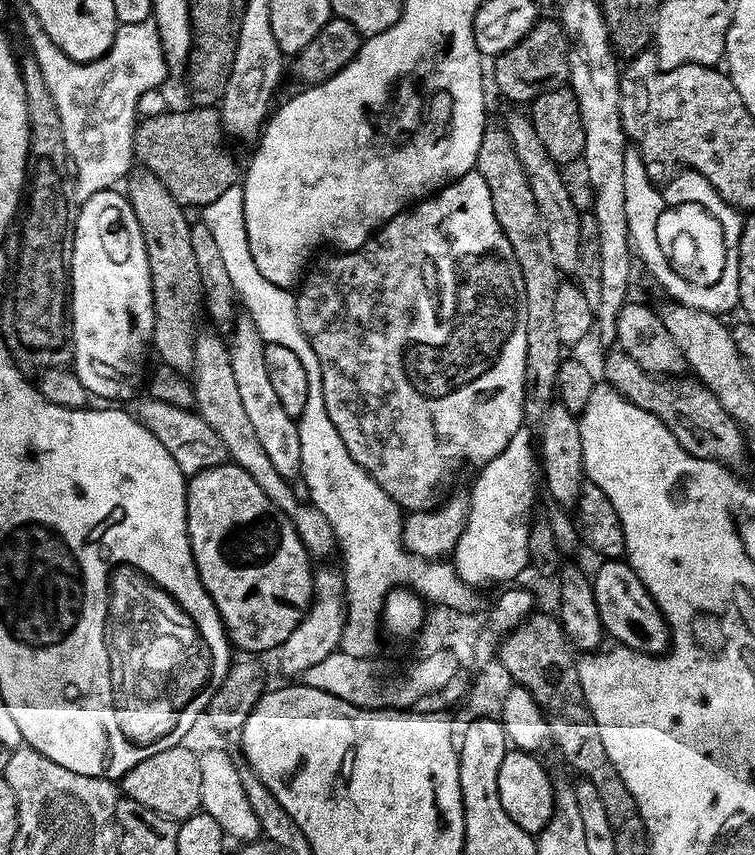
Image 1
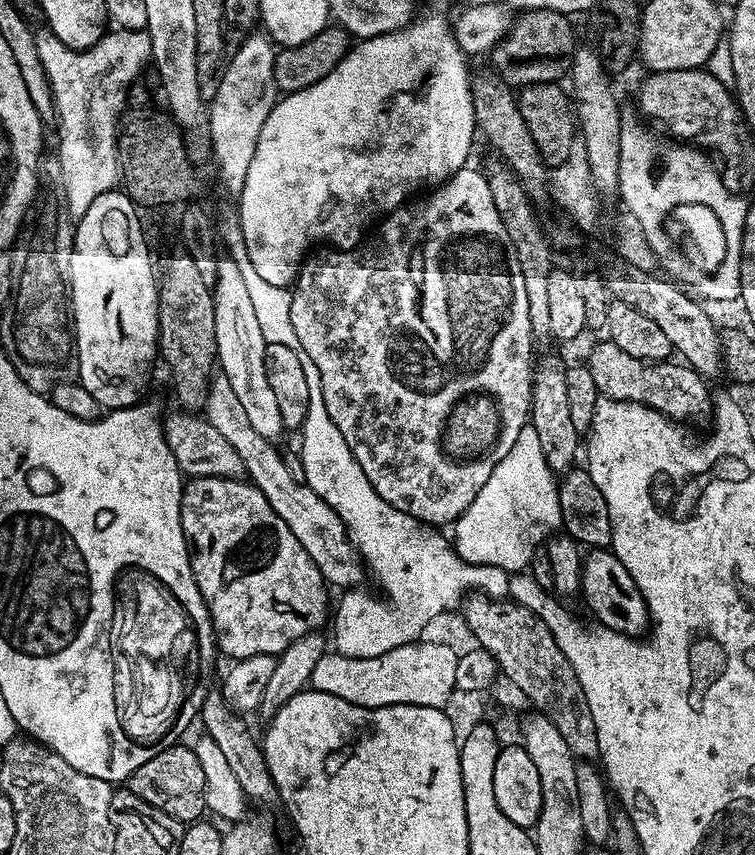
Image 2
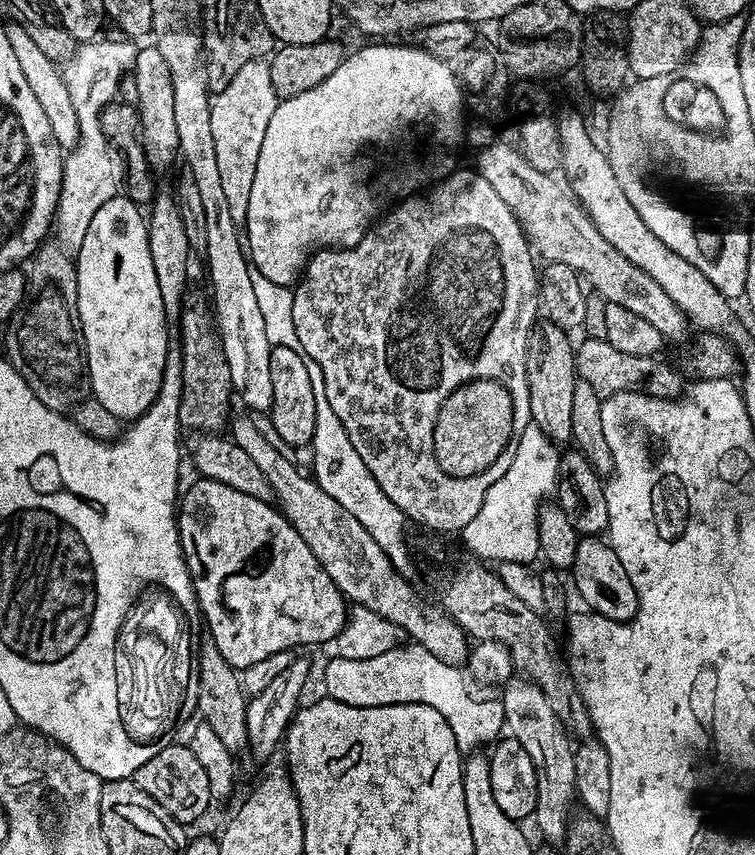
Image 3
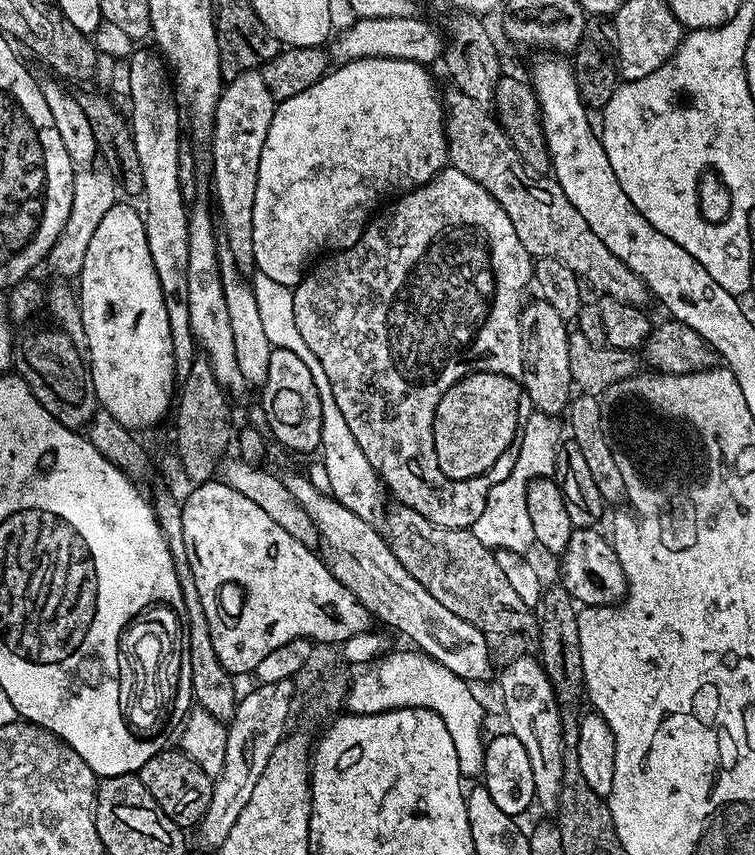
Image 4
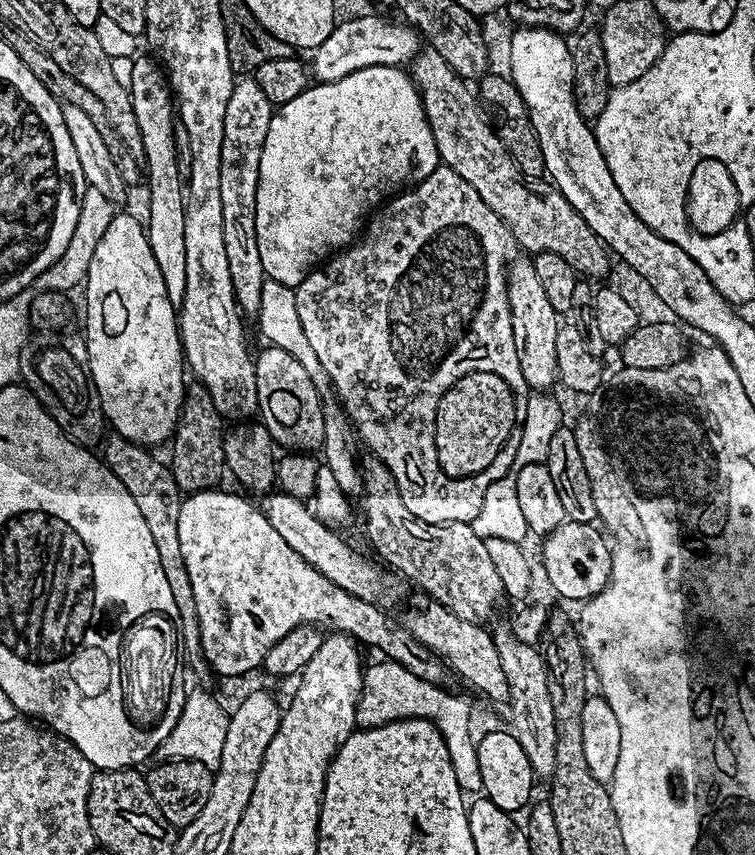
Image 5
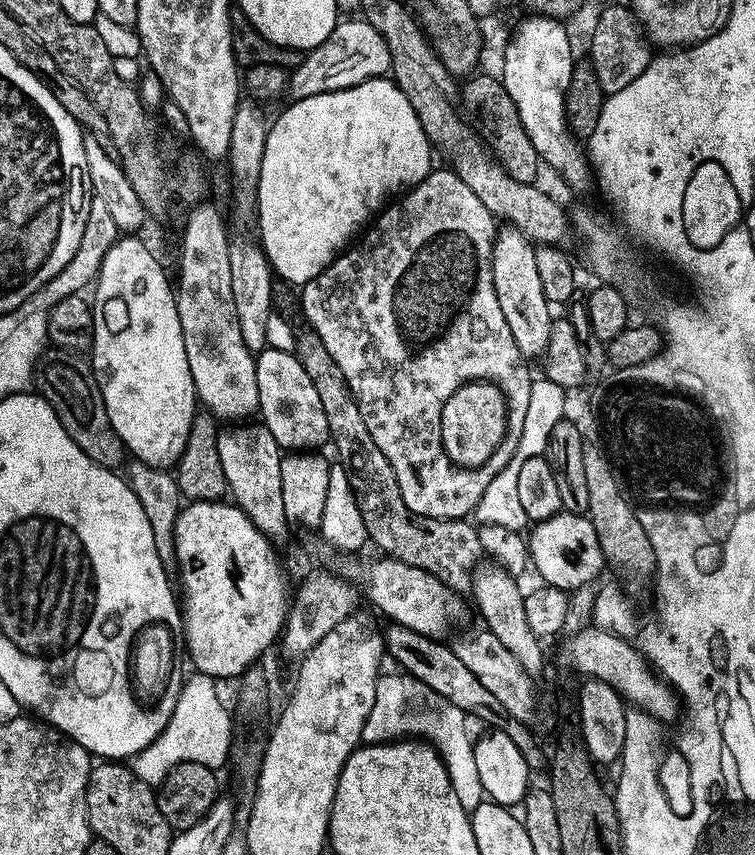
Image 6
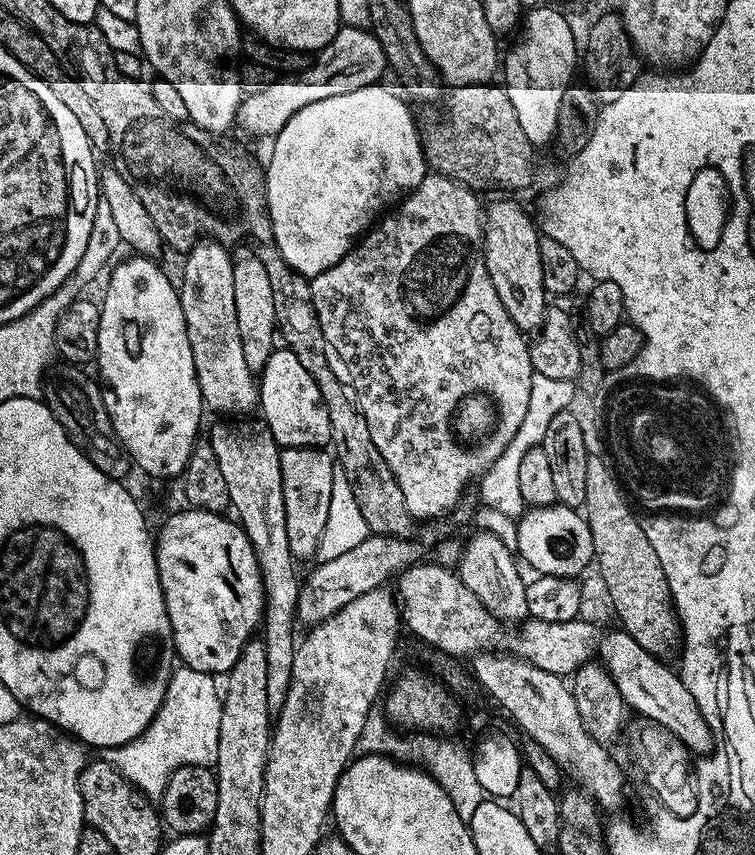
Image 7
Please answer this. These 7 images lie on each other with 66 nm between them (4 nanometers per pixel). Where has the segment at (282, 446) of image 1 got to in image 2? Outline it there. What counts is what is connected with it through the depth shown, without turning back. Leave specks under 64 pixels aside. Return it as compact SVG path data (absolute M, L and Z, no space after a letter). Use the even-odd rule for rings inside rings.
M221 258L218 262L218 278L212 291L214 298L214 334L216 335L216 359L219 371L228 379L238 402L254 426L254 431L262 438L276 442L286 432L282 422L282 413L278 411L278 402L274 399L274 390L266 374L267 342L262 338L262 329L258 327L258 317L254 315L254 302L246 290L242 279L242 270L231 258Z

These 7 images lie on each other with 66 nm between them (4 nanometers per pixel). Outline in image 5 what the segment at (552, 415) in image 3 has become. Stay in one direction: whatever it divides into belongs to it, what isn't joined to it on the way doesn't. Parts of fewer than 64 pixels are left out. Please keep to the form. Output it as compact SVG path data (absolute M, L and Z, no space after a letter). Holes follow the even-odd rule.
M520 254L509 263L506 269L508 277L508 305L510 322L514 326L514 350L518 350L518 362L522 366L522 378L526 378L529 389L548 390L557 383L558 354L555 341L561 321L554 307L550 306L542 285L538 282L532 260Z

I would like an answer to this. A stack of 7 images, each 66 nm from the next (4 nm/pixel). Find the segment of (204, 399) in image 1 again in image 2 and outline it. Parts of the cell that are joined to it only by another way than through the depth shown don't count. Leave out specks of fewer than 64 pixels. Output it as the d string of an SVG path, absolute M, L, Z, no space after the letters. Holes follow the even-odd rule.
M213 375L212 384L208 388L208 400L202 412L210 426L214 426L214 430L218 430L218 434L222 434L222 438L226 438L226 442L230 442L230 446L234 446L234 450L241 455L247 479L255 484L258 490L262 490L266 502L274 506L274 514L278 514L278 518L282 518L282 522L290 526L290 534L294 534L294 538L302 542L302 550L310 554L314 566L318 566L325 581L332 586L337 584L340 590L359 585L356 583L360 580L362 564L342 518L338 518L333 508L326 506L326 502L322 502L322 498L318 498L314 490L310 490L307 484L301 482L297 473L295 476L288 469L287 462L280 457L273 441L262 438L262 434L254 431L242 402L238 402L234 389L224 375Z

